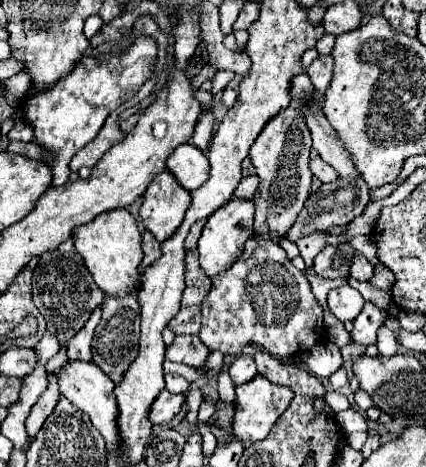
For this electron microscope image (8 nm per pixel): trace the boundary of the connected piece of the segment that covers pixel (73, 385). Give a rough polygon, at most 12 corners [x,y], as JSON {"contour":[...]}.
{"contour":[[67,361],[61,393],[117,449],[113,381],[93,361]]}

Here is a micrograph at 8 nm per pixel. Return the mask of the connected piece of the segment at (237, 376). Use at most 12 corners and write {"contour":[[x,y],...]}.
{"contour":[[239,355],[229,365],[235,385],[257,375],[253,357]]}

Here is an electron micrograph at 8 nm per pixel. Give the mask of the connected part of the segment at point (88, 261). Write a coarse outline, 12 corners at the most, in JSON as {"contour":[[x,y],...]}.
{"contour":[[127,209],[73,231],[99,289],[139,285],[141,233]]}

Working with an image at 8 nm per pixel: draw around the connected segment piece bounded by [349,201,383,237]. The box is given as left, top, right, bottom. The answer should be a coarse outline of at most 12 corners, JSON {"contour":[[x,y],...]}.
{"contour":[[371,201],[365,213],[349,223],[349,237],[369,235],[383,203]]}

